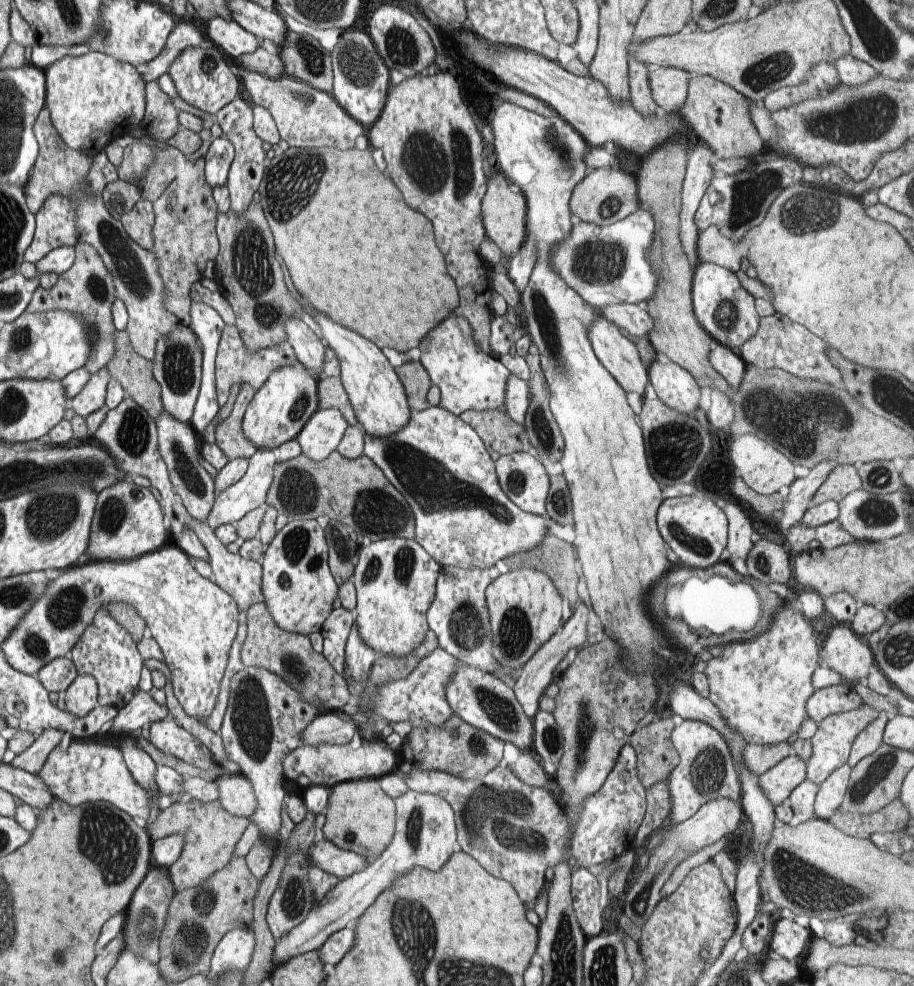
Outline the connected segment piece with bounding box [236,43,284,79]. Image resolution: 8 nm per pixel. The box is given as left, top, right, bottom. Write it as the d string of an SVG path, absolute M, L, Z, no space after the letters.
M260 43L253 53L241 54L236 60L245 69L256 71L270 78L280 78L284 74L284 62L276 49Z

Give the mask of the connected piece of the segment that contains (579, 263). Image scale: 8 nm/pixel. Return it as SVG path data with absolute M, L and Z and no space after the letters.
M640 208L606 228L574 220L570 234L553 248L552 270L598 311L603 306L616 303L644 305L657 289L657 271L653 270L649 259L645 257L655 228L650 212Z

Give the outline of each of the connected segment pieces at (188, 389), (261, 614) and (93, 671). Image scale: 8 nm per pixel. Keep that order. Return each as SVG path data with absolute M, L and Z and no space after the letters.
M179 324L169 335L158 339L152 362L153 375L158 381L161 403L167 413L180 422L189 423L201 387L202 346L197 336L184 324Z
M262 603L253 604L247 612L247 637L241 650L241 660L246 667L264 667L281 679L284 679L300 696L312 703L320 713L328 711L342 712L344 704L352 702L345 678L334 670L334 667L326 660L322 653L314 651L308 635L289 633L282 630L272 618L267 606Z
M102 606L96 611L92 622L84 629L68 656L77 667L78 675L92 675L97 680L97 701L102 707L111 706L120 710L139 690L144 660L136 649L135 640L108 612L108 607Z

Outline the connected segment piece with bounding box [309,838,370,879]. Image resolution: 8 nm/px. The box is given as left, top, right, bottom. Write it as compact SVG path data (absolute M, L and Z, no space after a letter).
M326 838L313 843L309 855L317 867L339 879L362 872L370 862L368 857L338 848Z

